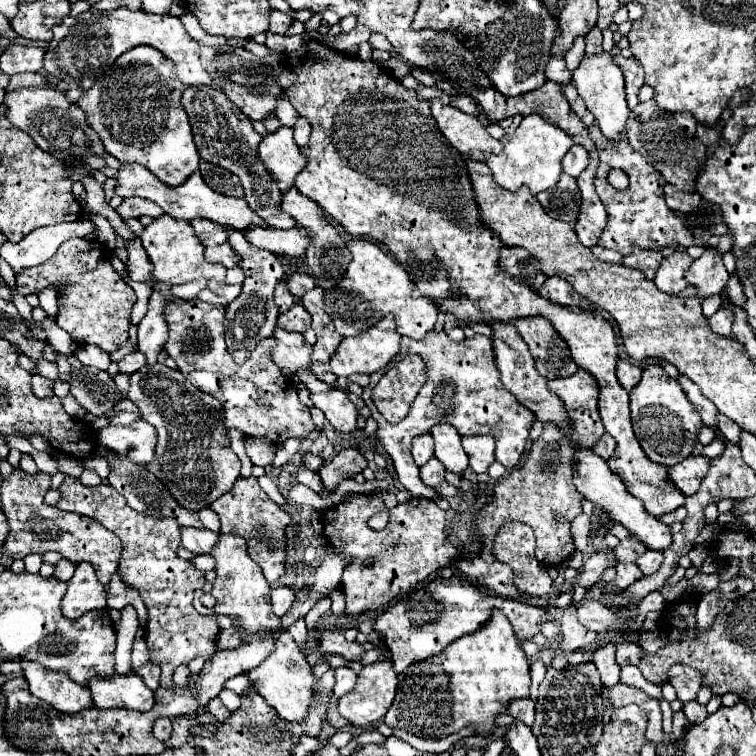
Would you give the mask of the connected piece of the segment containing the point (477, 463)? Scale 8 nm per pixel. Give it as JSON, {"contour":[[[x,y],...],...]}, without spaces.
{"contour":[[[463,437],[463,449],[469,457],[469,467],[475,473],[485,473],[487,467],[495,461],[495,437]]]}

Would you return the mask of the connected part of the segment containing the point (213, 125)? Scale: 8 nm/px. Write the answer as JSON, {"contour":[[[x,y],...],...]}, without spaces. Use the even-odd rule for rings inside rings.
{"contour":[[[207,85],[187,87],[183,91],[181,103],[189,115],[189,123],[201,159],[213,165],[221,165],[231,173],[235,173],[243,183],[245,201],[269,227],[293,229],[297,221],[293,221],[293,217],[289,217],[279,209],[281,191],[273,181],[273,177],[269,175],[269,171],[265,169],[265,165],[261,165],[261,159],[257,157],[257,145],[261,141],[261,135],[253,129],[251,119],[245,117],[245,113],[241,113],[241,109],[237,109],[237,105],[233,105],[225,97],[225,93],[221,93],[221,89],[213,89]]]}

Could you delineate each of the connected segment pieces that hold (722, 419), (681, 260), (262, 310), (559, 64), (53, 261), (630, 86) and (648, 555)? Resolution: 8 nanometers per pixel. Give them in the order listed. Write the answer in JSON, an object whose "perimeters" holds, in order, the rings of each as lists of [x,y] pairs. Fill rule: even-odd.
{"perimeters":[[[[717,413],[717,427],[721,429],[721,433],[729,439],[729,441],[733,441],[733,443],[737,443],[739,441],[739,435],[741,435],[741,427],[737,425],[737,423],[733,423],[733,421],[729,421],[725,415],[721,415],[721,413]]],[[[675,251],[673,255],[665,257],[661,261],[661,267],[655,275],[655,285],[657,289],[665,291],[665,293],[679,293],[687,287],[685,281],[685,271],[689,269],[689,265],[693,263],[693,259],[685,253],[685,251]]],[[[229,229],[229,245],[233,245],[233,249],[237,249],[237,253],[243,257],[243,261],[239,263],[239,267],[245,271],[247,279],[243,283],[243,291],[241,295],[229,303],[227,313],[225,313],[225,341],[227,341],[227,349],[231,353],[231,357],[237,363],[243,363],[249,353],[255,349],[257,341],[263,337],[271,337],[273,329],[277,325],[277,317],[279,311],[273,305],[273,289],[277,287],[277,283],[283,281],[283,265],[279,263],[279,259],[269,253],[269,251],[261,251],[253,245],[249,245],[249,241],[245,241],[245,235],[241,231]]],[[[551,57],[545,67],[545,77],[549,81],[565,85],[565,81],[571,81],[571,71],[565,67],[565,61],[561,57]]],[[[71,239],[47,263],[25,269],[25,273],[17,279],[21,295],[41,293],[47,287],[55,287],[61,293],[63,305],[57,313],[57,325],[65,329],[77,345],[91,343],[111,353],[127,341],[135,293],[115,273],[109,263],[109,251],[103,249],[99,241]]],[[[615,55],[615,61],[617,65],[621,65],[623,73],[625,73],[625,91],[627,91],[627,105],[629,109],[633,109],[639,99],[637,99],[637,91],[639,87],[643,85],[643,67],[631,57],[631,59],[625,59],[621,55]]],[[[647,549],[647,551],[637,559],[637,565],[639,565],[639,569],[643,571],[643,575],[651,575],[651,573],[655,573],[655,571],[661,567],[661,561],[663,561],[663,553],[661,553],[661,551],[651,551],[651,549]]]]}

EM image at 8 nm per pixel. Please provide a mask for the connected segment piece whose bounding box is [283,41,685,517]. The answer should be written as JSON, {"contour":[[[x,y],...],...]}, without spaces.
{"contour":[[[305,41],[301,49],[283,55],[285,65],[293,67],[297,81],[287,89],[289,101],[297,109],[301,117],[311,123],[311,137],[307,149],[301,153],[307,157],[305,169],[297,175],[295,187],[305,197],[313,199],[321,209],[325,209],[337,223],[345,227],[351,237],[371,237],[383,243],[399,263],[407,263],[409,255],[415,255],[425,265],[425,275],[431,277],[441,269],[447,269],[447,277],[453,287],[453,297],[441,301],[437,307],[445,313],[453,313],[457,317],[469,317],[479,323],[489,323],[491,319],[513,323],[519,317],[543,315],[553,321],[553,327],[561,337],[565,337],[573,361],[593,373],[599,381],[599,413],[605,425],[605,431],[611,433],[617,441],[615,455],[607,461],[611,471],[619,475],[627,487],[627,491],[643,501],[643,507],[653,517],[661,517],[669,511],[675,511],[683,505],[681,493],[665,481],[667,467],[653,463],[641,449],[635,433],[631,429],[629,419],[629,393],[621,389],[621,383],[615,377],[617,365],[617,337],[613,327],[597,313],[583,311],[581,307],[561,307],[549,299],[537,295],[525,281],[499,273],[499,249],[501,241],[491,231],[479,223],[479,209],[473,197],[471,179],[465,169],[465,161],[461,153],[443,137],[439,131],[429,101],[419,101],[413,89],[405,89],[395,77],[383,73],[385,67],[375,61],[361,61],[357,57],[349,57],[345,53],[337,53],[317,41]]]}

